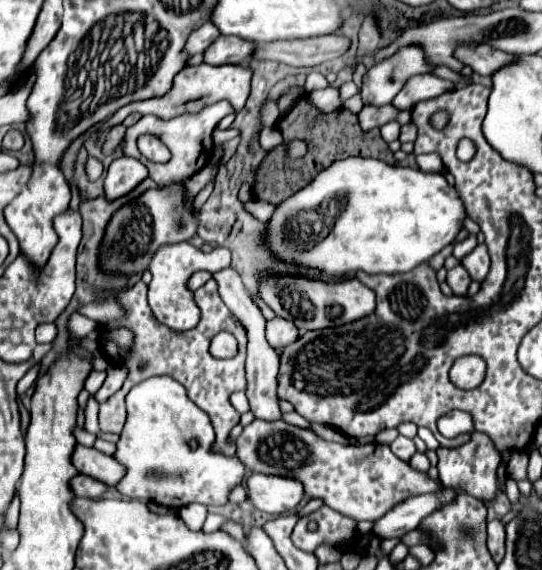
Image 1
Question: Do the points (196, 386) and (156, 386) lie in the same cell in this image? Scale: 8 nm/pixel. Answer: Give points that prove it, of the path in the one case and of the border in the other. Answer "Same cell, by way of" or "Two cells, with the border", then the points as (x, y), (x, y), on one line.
Two cells, with the border (126, 412), (126, 396), (135, 385), (154, 376), (168, 375), (183, 385), (189, 399), (209, 415), (212, 423)

